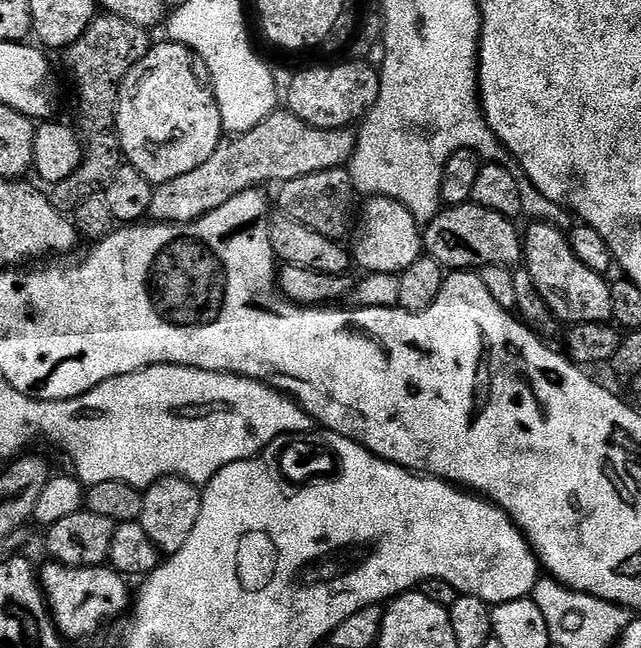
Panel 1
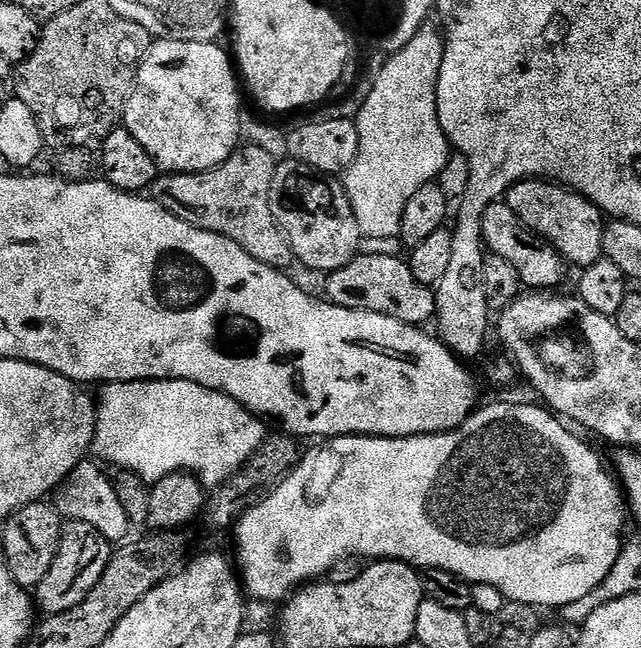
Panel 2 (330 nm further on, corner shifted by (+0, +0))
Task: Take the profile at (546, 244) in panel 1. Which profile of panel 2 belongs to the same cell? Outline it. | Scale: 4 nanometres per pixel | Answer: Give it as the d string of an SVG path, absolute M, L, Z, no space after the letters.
M525 178L519 180L514 187L507 189L506 203L510 210L527 226L531 232L543 236L548 243L556 247L556 252L564 257L576 270L583 270L604 255L602 234L606 223L605 213L598 205L587 200L581 192L573 192L571 188L551 180Z

